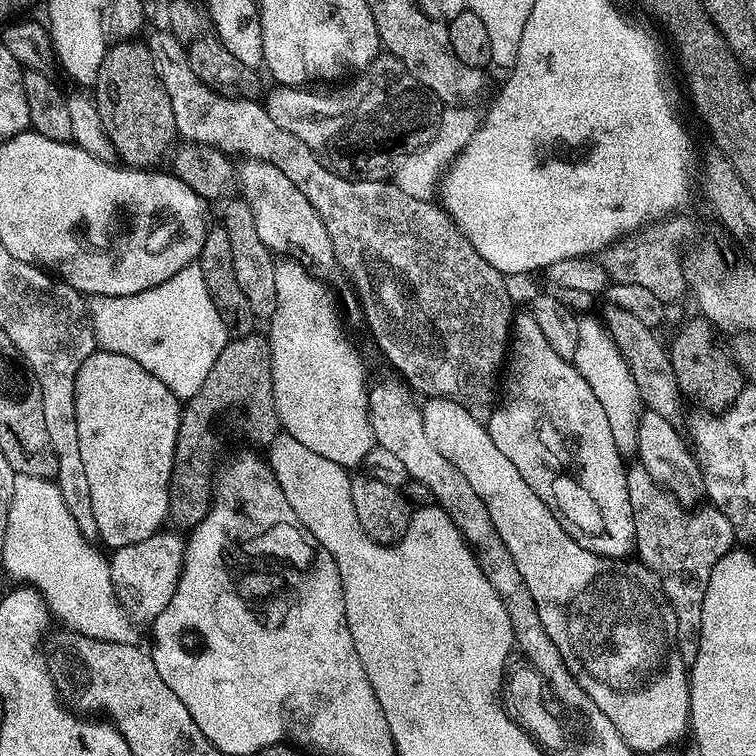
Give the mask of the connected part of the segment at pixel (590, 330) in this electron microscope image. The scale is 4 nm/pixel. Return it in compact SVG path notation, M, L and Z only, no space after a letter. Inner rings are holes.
M592 318L580 320L578 350L574 352L572 363L584 374L598 402L602 402L602 410L606 410L606 419L610 421L610 434L614 434L614 446L618 446L621 456L628 458L636 451L638 422L642 411L640 395L634 386L630 366L626 366L612 335L604 329L599 319L588 319Z

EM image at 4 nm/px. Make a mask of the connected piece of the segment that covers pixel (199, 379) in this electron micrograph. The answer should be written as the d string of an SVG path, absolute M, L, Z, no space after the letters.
M199 263L188 264L174 278L166 278L150 292L140 296L98 296L91 301L90 315L92 328L96 331L96 343L105 352L126 354L126 358L134 358L142 370L150 370L154 378L158 378L175 394L180 401L187 402L202 390L202 382L206 382L206 374L214 366L218 354L230 339L228 327L222 322L218 310L212 301L210 290L202 278Z

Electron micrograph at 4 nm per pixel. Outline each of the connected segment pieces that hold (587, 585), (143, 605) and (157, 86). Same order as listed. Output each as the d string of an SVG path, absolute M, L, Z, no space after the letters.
M433 396L423 401L422 411L423 425L426 426L426 434L430 437L434 450L438 450L438 454L443 454L445 458L450 458L450 462L454 462L454 466L458 466L459 472L466 477L466 482L470 482L474 494L478 494L478 498L482 498L482 502L486 502L486 510L490 510L490 522L494 522L494 530L498 530L498 538L502 538L502 542L506 544L506 550L510 552L510 558L514 560L514 566L518 568L518 574L522 576L522 582L526 586L526 590L530 592L530 598L534 600L538 618L542 620L546 634L550 634L550 642L554 642L554 646L558 646L558 654L562 654L562 662L566 662L566 670L570 670L570 674L576 679L578 686L582 686L582 690L588 695L590 702L594 702L594 706L598 706L598 710L602 710L602 714L606 714L606 718L610 718L614 730L618 730L618 734L626 742L626 746L632 748L633 753L653 754L656 751L671 749L683 736L687 737L690 732L688 715L690 668L684 662L678 642L678 618L674 614L674 606L664 593L660 579L645 564L641 564L639 559L613 559L611 556L599 556L578 546L578 542L574 542L574 538L570 538L570 534L566 534L566 530L558 522L554 513L548 509L546 502L542 502L542 498L538 498L538 494L534 494L534 490L530 486L526 486L526 478L522 478L522 474L518 474L518 469L501 454L498 446L494 446L494 438L490 438L487 427L481 420L474 418L474 414L470 414L470 410L466 410L453 400Z
M168 531L155 532L150 538L142 538L142 542L130 542L130 546L117 548L110 556L114 590L121 605L125 609L133 608L148 622L166 610L170 598L174 598L174 590L184 569L185 537L179 531Z
M147 43L115 44L105 51L94 85L94 99L113 153L121 156L119 159L129 169L152 170L163 165L160 163L167 158L172 143L178 140L178 133L169 95L155 73Z

